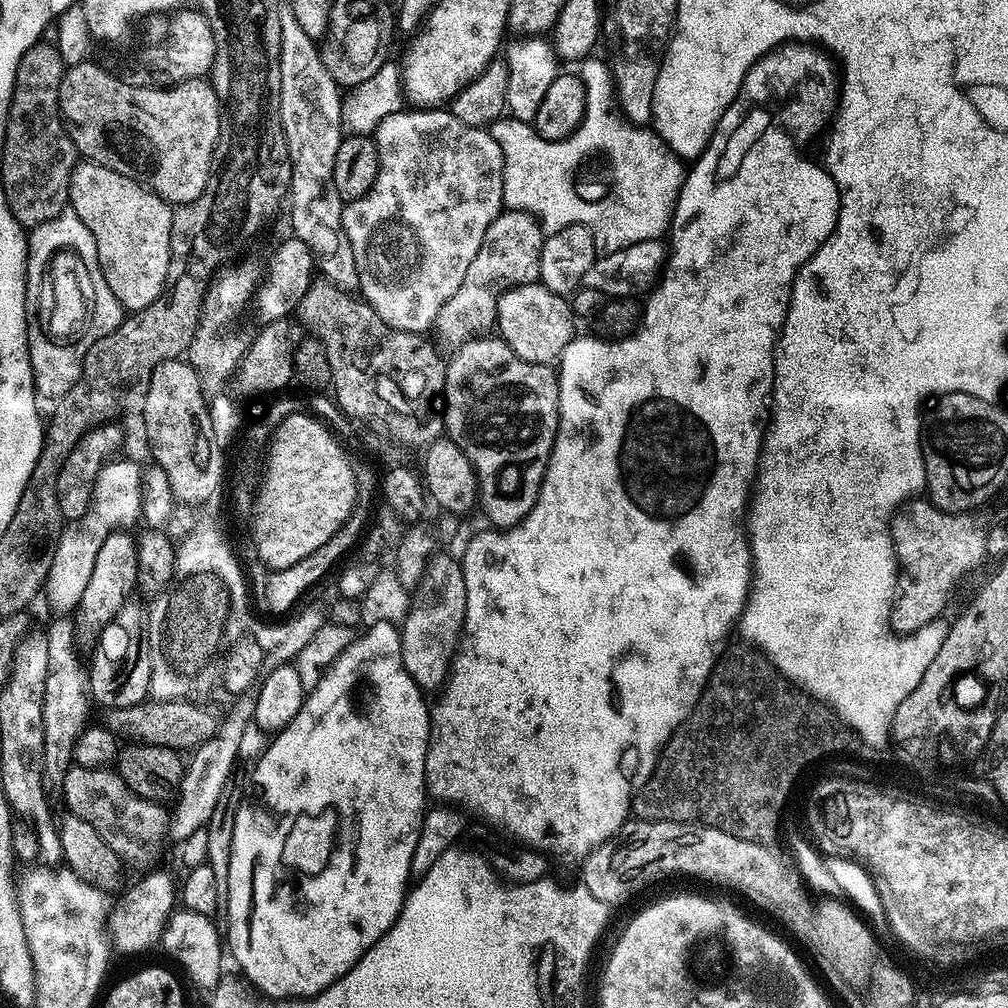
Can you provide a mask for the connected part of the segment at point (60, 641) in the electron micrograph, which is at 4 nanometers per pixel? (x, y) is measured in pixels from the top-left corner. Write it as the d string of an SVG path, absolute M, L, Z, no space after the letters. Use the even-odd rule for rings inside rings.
M68 614L57 615L57 620L46 631L48 641L48 673L46 674L46 694L42 706L42 726L44 727L44 779L49 785L59 785L64 779L66 769L73 763L71 747L77 736L87 727L88 704L88 668L80 661L80 652L76 649L77 625Z

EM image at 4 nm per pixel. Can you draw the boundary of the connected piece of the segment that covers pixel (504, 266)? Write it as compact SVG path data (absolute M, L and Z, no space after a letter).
M504 210L500 215L490 222L486 230L486 238L474 254L474 262L470 262L470 267L466 269L466 278L462 278L462 286L454 293L454 298L442 306L438 314L434 328L440 331L440 336L444 340L449 340L452 346L459 346L465 340L471 340L481 334L487 333L496 323L496 299L505 288L513 287L517 284L534 284L540 278L540 255L544 245L545 231L540 227L540 221L530 212L517 210Z

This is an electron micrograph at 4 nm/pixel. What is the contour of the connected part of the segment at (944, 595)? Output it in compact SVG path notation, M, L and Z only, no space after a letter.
M927 498L909 499L893 512L890 537L898 569L896 595L888 614L893 633L911 634L930 621L941 619L940 611L947 606L960 579L980 563L985 563L986 528L974 517L972 514L943 512Z

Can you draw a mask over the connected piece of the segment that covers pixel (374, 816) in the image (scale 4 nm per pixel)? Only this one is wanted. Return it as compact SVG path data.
M378 622L377 624L369 624L357 635L354 643L341 653L340 657L330 665L324 672L324 677L318 682L318 686L313 688L312 692L307 693L304 697L304 705L302 710L298 710L298 714L294 714L294 718L288 724L288 727L281 728L267 741L267 747L261 753L258 760L255 761L256 769L252 772L252 797L245 802L244 805L235 809L233 818L233 844L230 846L230 862L229 862L229 890L226 895L226 908L228 904L228 938L226 934L226 944L232 947L232 956L236 959L236 964L241 968L244 980L251 985L253 989L261 997L269 996L274 1002L284 1000L302 1000L311 998L322 990L329 988L335 980L346 975L357 962L362 958L362 954L366 954L366 950L370 950L370 946L374 946L378 942L378 938L382 938L382 934L386 934L386 930L390 930L390 926L398 918L398 914L404 905L404 898L410 891L410 879L413 875L412 859L414 858L414 846L418 846L418 834L422 830L422 818L426 811L426 789L424 787L424 767L426 766L426 754L428 753L428 734L430 731L430 704L423 700L422 690L417 687L416 683L410 678L408 672L404 671L402 664L402 646L396 646L400 641L400 630L397 625L390 622Z

